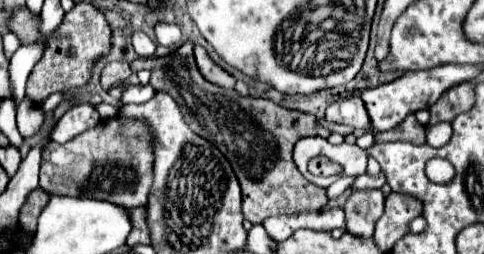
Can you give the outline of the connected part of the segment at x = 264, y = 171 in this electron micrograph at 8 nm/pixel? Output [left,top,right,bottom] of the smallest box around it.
[131,43,329,223]

